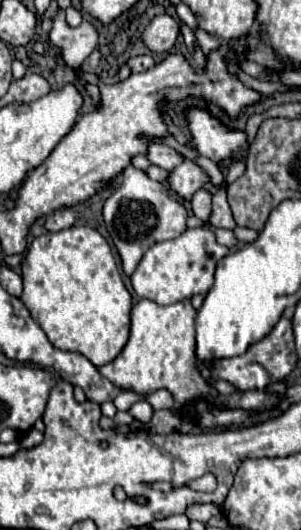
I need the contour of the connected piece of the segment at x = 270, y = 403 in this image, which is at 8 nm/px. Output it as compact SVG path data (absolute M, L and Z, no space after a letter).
M140 299L132 307L132 327L130 339L120 355L110 361L108 365L100 367L100 373L110 379L114 385L122 389L130 389L136 393L150 393L156 389L168 389L174 395L172 411L180 415L179 411L186 405L202 399L220 409L242 409L242 411L272 411L280 405L282 397L268 393L268 391L238 391L232 395L222 395L214 387L210 387L202 375L196 371L196 339L194 339L194 321L196 309L192 307L190 299L160 305L150 299Z

